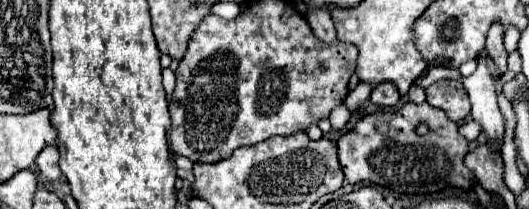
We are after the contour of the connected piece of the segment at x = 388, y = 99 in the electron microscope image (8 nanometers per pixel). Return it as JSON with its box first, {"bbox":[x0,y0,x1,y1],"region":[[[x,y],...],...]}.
{"bbox":[370,82,400,108],"region":[[[382,82],[382,84],[378,84],[378,86],[372,90],[370,100],[372,100],[372,104],[376,104],[376,106],[380,106],[380,108],[396,106],[398,100],[400,100],[400,94],[398,94],[398,90],[396,90],[394,84]]]}

